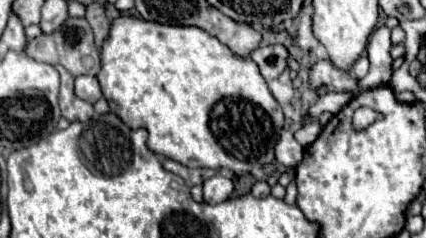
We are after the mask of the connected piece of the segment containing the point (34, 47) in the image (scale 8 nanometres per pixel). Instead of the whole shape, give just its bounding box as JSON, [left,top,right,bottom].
[25,17,101,77]

